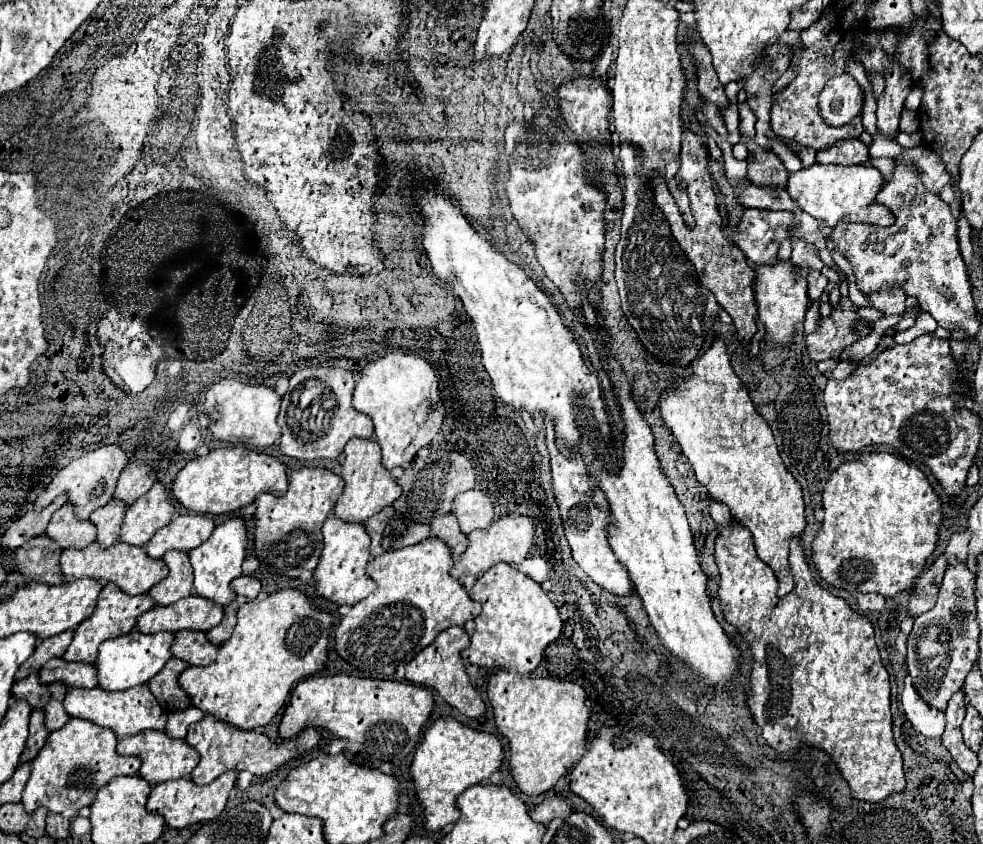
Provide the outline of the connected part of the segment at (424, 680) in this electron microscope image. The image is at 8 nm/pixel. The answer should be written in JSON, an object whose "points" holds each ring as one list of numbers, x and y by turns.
{"points":[[448,627,440,633,440,637,434,639,432,645,428,645,424,651,420,651,408,665,406,665,406,679,416,683,416,685,424,685,424,687,432,687,438,691,438,695,448,701,452,707,456,707,462,715,466,717,480,717,486,709,484,701,480,699,480,695,476,693,476,689,472,687,466,671,464,671,464,663,462,663,462,649,470,645,470,637,466,633,464,627]]}

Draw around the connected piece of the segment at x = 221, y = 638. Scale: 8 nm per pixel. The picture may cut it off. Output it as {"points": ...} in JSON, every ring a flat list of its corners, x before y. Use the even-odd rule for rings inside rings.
{"points":[[228,613,228,615,222,619,220,625,216,625,214,629,208,631,208,639,210,639,212,643,216,643,216,645,224,643,224,641,232,635,234,625,236,625,236,613]]}

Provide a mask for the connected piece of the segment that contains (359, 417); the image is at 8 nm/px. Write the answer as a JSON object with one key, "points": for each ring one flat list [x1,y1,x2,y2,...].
{"points":[[312,365,296,371,290,377,290,393,282,397,282,409,278,415,278,425,282,427,280,451,300,461,314,461,322,457,336,459,352,437,372,437,372,419,352,409,350,401,354,385,356,381,352,373,340,367]]}

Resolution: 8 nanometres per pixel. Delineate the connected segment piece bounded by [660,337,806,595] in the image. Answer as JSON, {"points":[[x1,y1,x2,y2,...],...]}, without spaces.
{"points":[[716,337,712,347,698,361,694,361,692,373,686,375,684,379,674,381,674,389,664,391,660,399,660,409,662,409,662,419,666,427,672,431,678,445,682,447,682,453,692,463,696,479,708,489,712,499,726,503,730,507,730,513,744,527,752,531,758,557,764,559,776,571,776,577,782,589,778,593,780,595,790,593,794,589,794,581,792,581,792,575,786,573,788,571,788,543,790,543,790,537,802,535,804,525,806,525,802,487,782,463,772,429,762,419,762,415,756,411,750,399,748,385,742,383,742,379,734,373,730,365,730,355,726,353,726,345,722,339]]}

